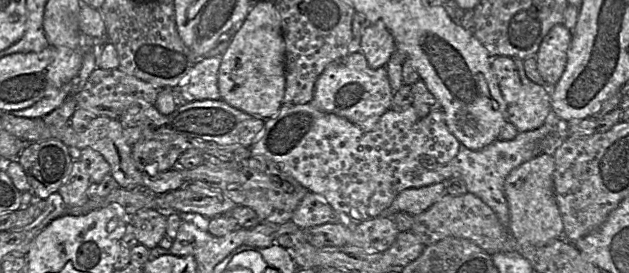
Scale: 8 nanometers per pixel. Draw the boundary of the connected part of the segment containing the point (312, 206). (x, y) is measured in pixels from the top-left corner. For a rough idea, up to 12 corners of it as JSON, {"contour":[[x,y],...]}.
{"contour":[[307,192],[291,221],[301,229],[346,223],[323,196]]}

